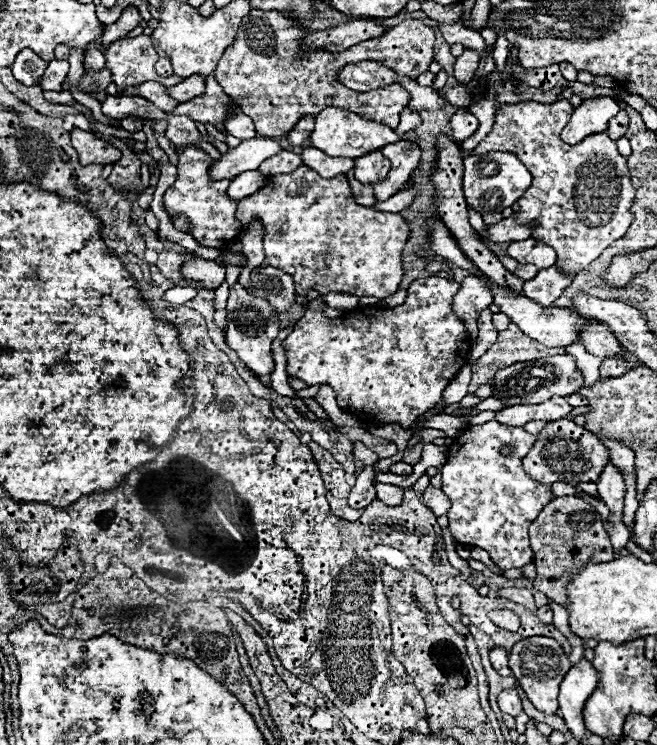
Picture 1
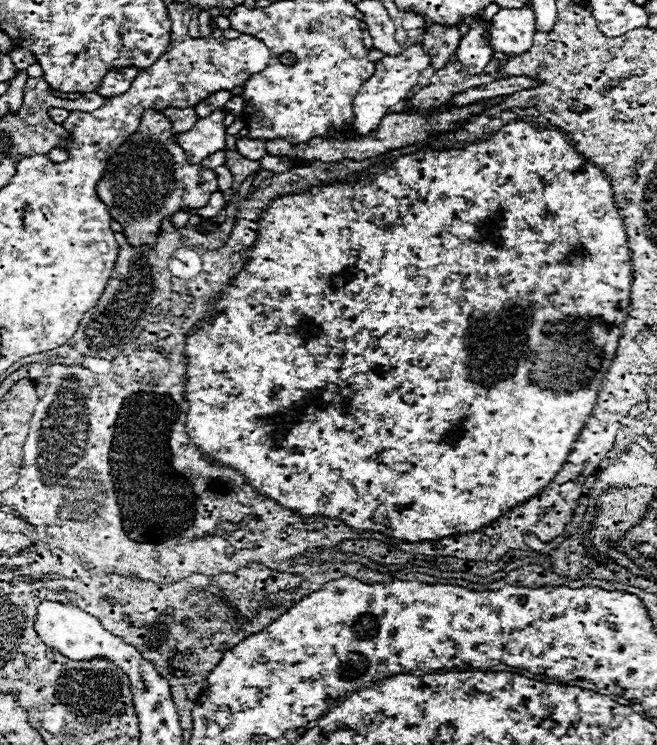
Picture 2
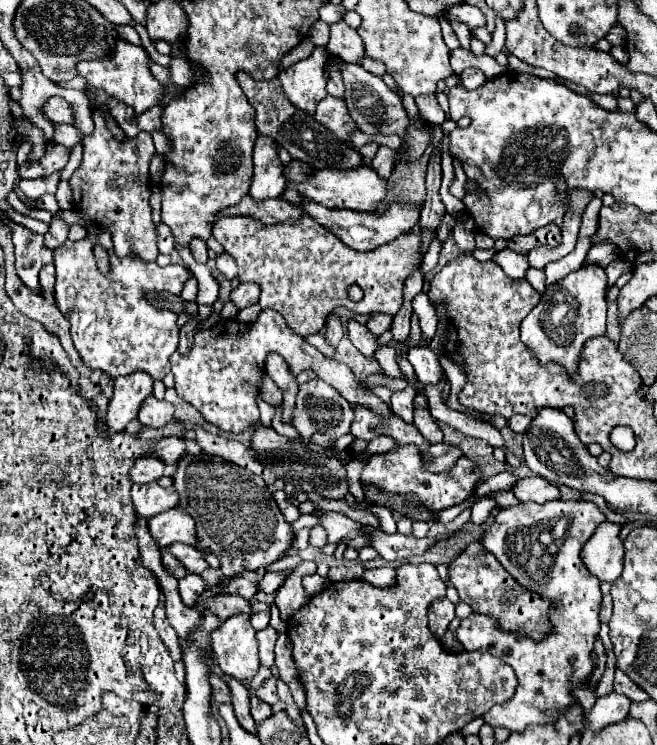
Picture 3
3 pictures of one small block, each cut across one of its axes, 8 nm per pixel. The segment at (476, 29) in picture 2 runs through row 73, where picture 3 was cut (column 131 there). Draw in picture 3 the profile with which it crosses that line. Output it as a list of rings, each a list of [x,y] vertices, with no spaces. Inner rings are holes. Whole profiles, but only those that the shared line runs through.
[[[144,456],[134,462],[128,478],[136,484],[148,484],[158,480],[162,474],[164,474],[164,462],[158,460],[156,456],[148,456],[148,458]]]

